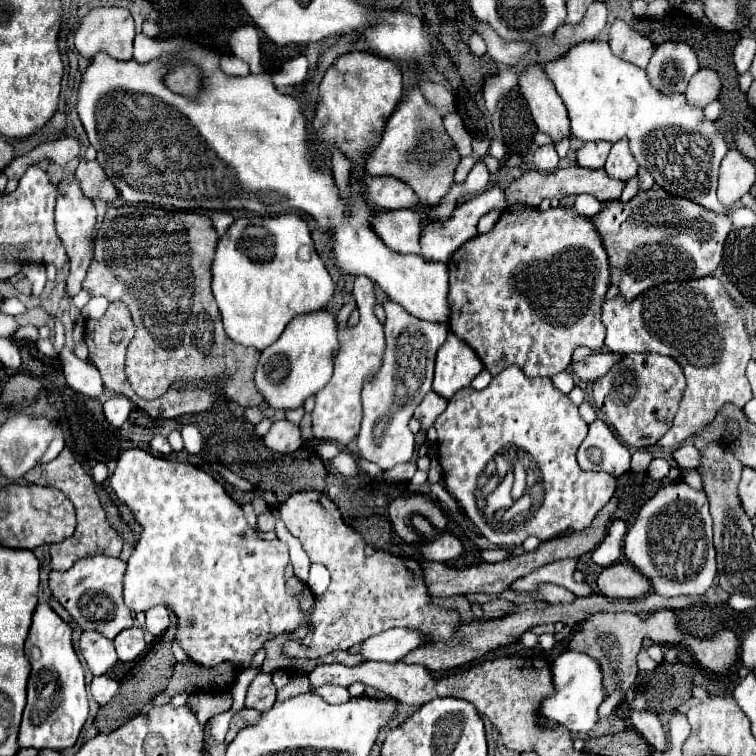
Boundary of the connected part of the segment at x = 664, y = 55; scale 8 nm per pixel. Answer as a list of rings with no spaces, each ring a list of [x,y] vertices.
[[[665,42],[655,48],[647,66],[647,78],[663,94],[681,94],[689,78],[699,70],[697,56],[683,42]]]

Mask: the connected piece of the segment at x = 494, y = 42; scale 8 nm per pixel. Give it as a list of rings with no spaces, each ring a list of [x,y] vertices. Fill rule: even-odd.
[[[471,14],[471,20],[475,24],[475,32],[479,32],[479,36],[487,44],[487,56],[491,56],[495,62],[509,66],[511,62],[519,60],[519,56],[523,56],[523,50],[531,50],[531,46],[523,46],[519,42],[503,42],[495,34],[495,30],[491,30],[491,26],[487,26],[487,22],[477,20],[473,14]]]

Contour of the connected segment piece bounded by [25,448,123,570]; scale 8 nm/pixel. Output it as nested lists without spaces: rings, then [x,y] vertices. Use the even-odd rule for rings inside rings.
[[[63,450],[55,460],[47,462],[47,464],[39,464],[33,470],[29,470],[25,474],[27,484],[41,484],[41,486],[51,486],[61,490],[75,506],[77,510],[77,528],[73,532],[73,536],[51,544],[51,568],[53,570],[67,570],[71,568],[77,560],[85,558],[85,556],[97,556],[97,554],[105,554],[105,556],[119,556],[121,554],[121,546],[123,546],[123,538],[109,526],[105,510],[99,502],[99,496],[95,492],[95,482],[93,478],[83,470],[83,466],[75,460],[71,450]]]

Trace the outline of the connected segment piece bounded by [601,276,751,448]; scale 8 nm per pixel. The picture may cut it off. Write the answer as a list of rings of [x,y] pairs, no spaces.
[[[707,276],[701,280],[663,284],[663,286],[647,290],[647,294],[641,294],[631,304],[619,296],[613,300],[605,300],[601,308],[601,322],[607,328],[605,346],[611,352],[617,352],[617,354],[657,352],[657,354],[669,356],[681,366],[687,378],[687,386],[679,402],[679,410],[675,414],[673,426],[659,440],[659,446],[677,448],[683,444],[683,440],[691,438],[705,424],[709,424],[725,402],[733,402],[735,406],[743,408],[751,400],[751,386],[745,376],[745,366],[751,360],[751,344],[749,344],[747,332],[743,330],[743,316],[739,308],[733,304],[723,284],[715,276]]]

